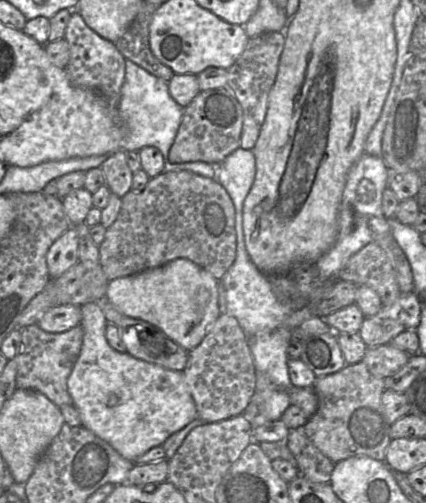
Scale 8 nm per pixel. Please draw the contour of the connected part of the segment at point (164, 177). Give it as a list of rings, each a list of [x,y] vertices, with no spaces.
[[[190,171],[166,172],[150,178],[143,191],[129,191],[121,198],[121,209],[114,223],[106,229],[103,242],[99,245],[100,260],[104,275],[108,281],[117,278],[132,276],[162,266],[172,260],[183,258],[197,264],[215,279],[220,280],[233,264],[236,257],[235,208],[226,190],[214,179],[194,174]]]

